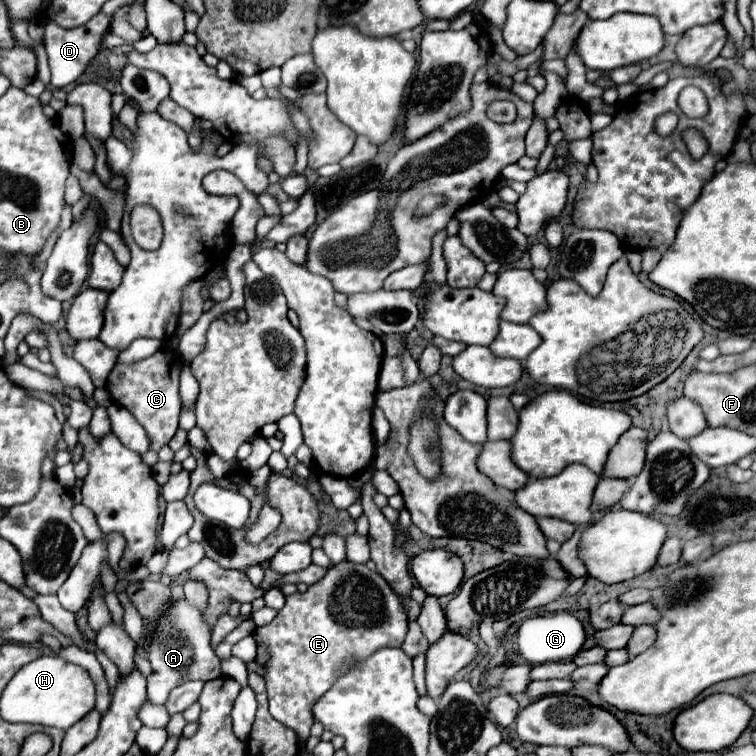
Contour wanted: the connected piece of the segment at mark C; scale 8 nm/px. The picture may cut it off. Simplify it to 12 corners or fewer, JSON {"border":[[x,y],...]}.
{"border":[[157,350],[107,380],[159,452],[177,432],[181,360]]}

